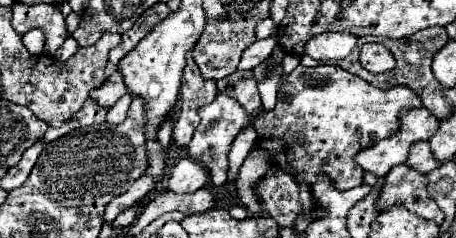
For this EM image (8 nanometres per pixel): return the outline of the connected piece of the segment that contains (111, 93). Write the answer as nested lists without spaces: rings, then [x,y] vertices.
[[[119,72],[111,74],[109,82],[105,82],[101,88],[91,92],[91,96],[103,106],[113,106],[125,94],[127,94],[127,86],[123,82],[123,74],[119,74]]]

